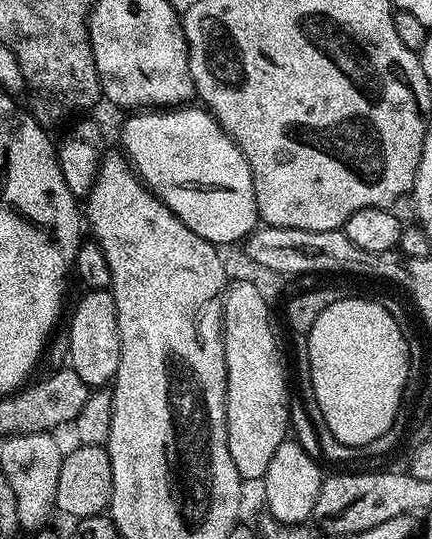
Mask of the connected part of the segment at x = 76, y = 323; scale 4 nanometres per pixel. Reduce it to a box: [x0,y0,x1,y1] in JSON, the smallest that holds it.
[68,289,119,387]

